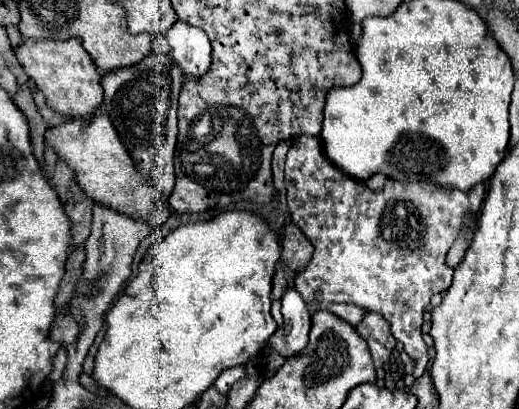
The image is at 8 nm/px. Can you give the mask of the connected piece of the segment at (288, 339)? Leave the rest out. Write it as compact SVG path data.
M288 288L284 292L282 316L284 316L284 326L274 332L270 344L276 352L288 358L298 354L308 344L308 330L310 330L310 312L296 288Z

